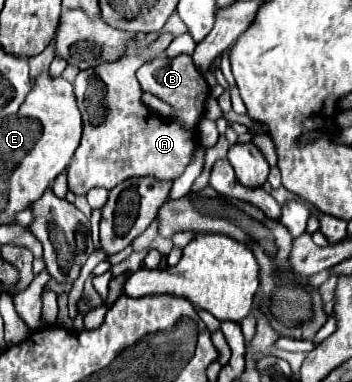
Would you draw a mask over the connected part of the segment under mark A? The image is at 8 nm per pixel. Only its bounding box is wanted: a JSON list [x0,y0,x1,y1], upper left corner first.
[68,35,198,195]

